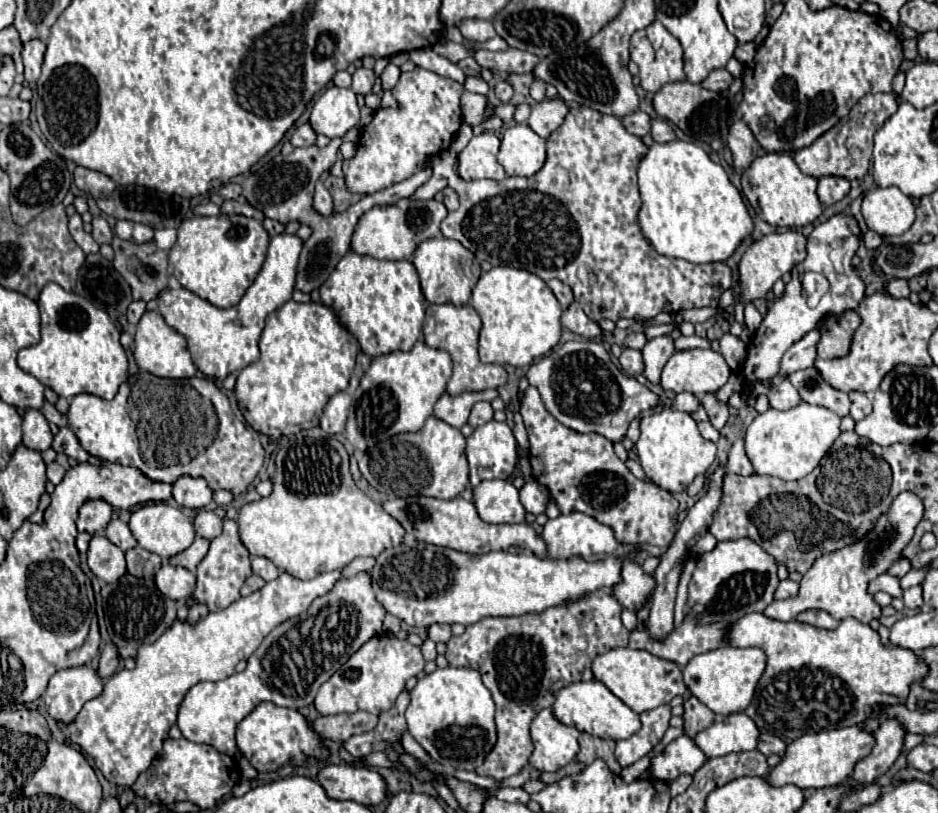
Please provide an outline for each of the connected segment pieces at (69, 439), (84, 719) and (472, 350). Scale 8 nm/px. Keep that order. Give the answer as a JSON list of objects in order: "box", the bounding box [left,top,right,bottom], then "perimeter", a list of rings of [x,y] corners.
[{"box":[51,428,101,466],"perimeter":[[[61,428],[61,430],[59,430],[59,434],[55,436],[51,448],[53,448],[55,452],[61,452],[61,454],[65,454],[65,456],[71,456],[71,458],[75,458],[75,460],[79,460],[79,462],[89,462],[89,464],[93,464],[93,466],[101,466],[101,460],[95,458],[95,456],[91,456],[91,454],[87,454],[87,452],[81,448],[79,440],[75,438],[75,434],[73,434],[69,428]]]},{"box":[59,570,341,786],"perimeter":[[[333,570],[331,574],[329,572],[319,574],[313,580],[299,580],[283,572],[279,574],[279,578],[267,582],[261,590],[253,592],[251,596],[239,598],[225,610],[207,614],[195,626],[191,626],[189,622],[175,620],[171,630],[167,630],[167,634],[163,634],[155,644],[139,648],[137,666],[133,670],[121,670],[105,682],[103,694],[87,702],[83,710],[75,716],[75,722],[71,724],[59,722],[61,730],[95,760],[95,766],[103,772],[103,776],[109,782],[119,784],[119,786],[133,786],[139,774],[151,766],[155,754],[159,754],[163,740],[169,736],[169,728],[177,722],[181,702],[185,700],[185,694],[189,692],[189,688],[195,686],[197,682],[205,682],[205,680],[215,682],[215,680],[223,680],[231,676],[235,664],[241,660],[247,660],[273,628],[277,628],[289,618],[303,614],[315,598],[331,592],[337,580],[341,580],[341,570]]]},{"box":[423,304,507,394],"perimeter":[[[429,304],[427,322],[423,328],[425,344],[431,348],[447,350],[453,358],[453,374],[447,382],[449,394],[459,394],[463,390],[487,390],[499,388],[507,380],[507,372],[497,364],[483,364],[477,356],[477,336],[481,330],[481,318],[473,306],[453,306],[453,304]]]}]

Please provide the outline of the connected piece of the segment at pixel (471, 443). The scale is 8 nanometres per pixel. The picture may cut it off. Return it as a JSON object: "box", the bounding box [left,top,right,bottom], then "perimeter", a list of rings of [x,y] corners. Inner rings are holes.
{"box":[467,420,517,486],"perimeter":[[[491,420],[467,438],[469,480],[477,486],[483,480],[511,478],[517,466],[517,440],[505,422]]]}

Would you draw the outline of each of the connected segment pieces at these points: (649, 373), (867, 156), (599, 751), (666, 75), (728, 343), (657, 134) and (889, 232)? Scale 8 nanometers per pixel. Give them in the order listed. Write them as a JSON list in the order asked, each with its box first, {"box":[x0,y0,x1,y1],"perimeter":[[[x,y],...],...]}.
[{"box":[641,336,675,384],"perimeter":[[[657,336],[657,338],[649,340],[641,352],[643,352],[643,360],[645,360],[643,374],[647,376],[647,380],[659,384],[663,366],[675,354],[675,340],[671,336]]]},{"box":[795,92,897,180],"perimeter":[[[893,92],[889,94],[867,94],[863,96],[847,116],[843,116],[831,130],[819,136],[811,146],[795,152],[795,162],[801,172],[821,178],[821,176],[843,176],[847,180],[863,178],[871,164],[873,136],[875,132],[897,112],[897,100]]]},{"box":[577,732,621,774],"perimeter":[[[583,732],[579,736],[579,746],[581,746],[581,750],[577,754],[579,766],[589,766],[593,760],[601,758],[601,760],[607,762],[607,766],[611,768],[613,774],[621,772],[621,766],[619,766],[619,762],[613,756],[615,740],[611,740],[611,738],[597,738],[597,736],[591,736],[591,734]]]},{"box":[631,20,685,92],"perimeter":[[[655,20],[651,26],[647,26],[643,30],[637,30],[631,36],[631,60],[639,66],[641,88],[647,92],[655,92],[667,82],[683,82],[685,80],[681,42],[675,36],[671,36],[659,20]]]},{"box":[719,334,747,370],"perimeter":[[[723,334],[723,338],[719,340],[719,346],[721,346],[719,352],[731,370],[737,370],[743,366],[743,358],[747,356],[747,346],[737,336]]]},{"box":[651,118,675,142],"perimeter":[[[659,118],[651,120],[651,136],[653,136],[655,142],[671,142],[671,140],[675,140],[673,128],[665,120],[659,120]]]},{"box":[863,188,915,236],"perimeter":[[[875,188],[863,198],[863,218],[881,236],[901,236],[915,222],[915,206],[899,188]]]}]

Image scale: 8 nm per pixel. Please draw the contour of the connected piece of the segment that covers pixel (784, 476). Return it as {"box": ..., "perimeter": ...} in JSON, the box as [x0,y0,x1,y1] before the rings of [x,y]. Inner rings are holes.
{"box":[745,402,841,480],"perimeter":[[[801,402],[785,412],[769,408],[749,424],[745,434],[745,450],[757,474],[777,476],[781,480],[801,480],[815,470],[815,466],[833,446],[841,434],[839,424],[841,418],[835,412],[823,406],[811,406],[807,402]]]}

